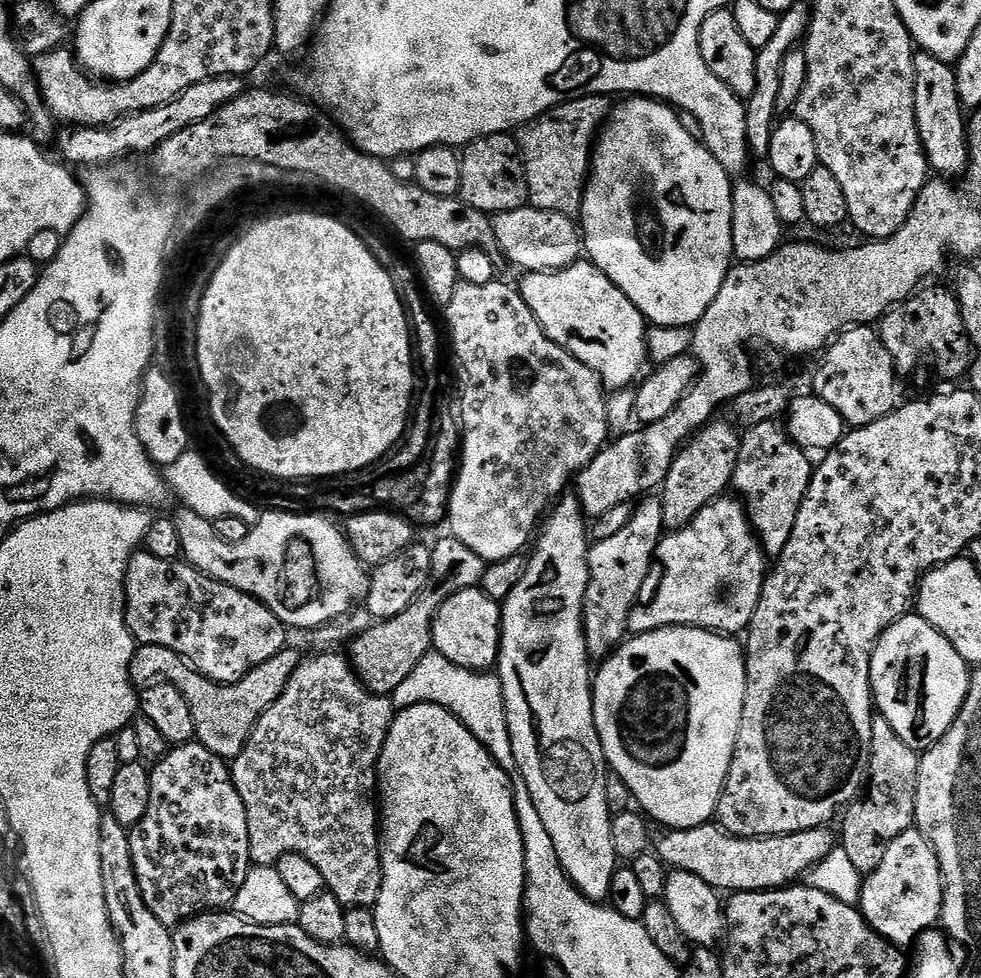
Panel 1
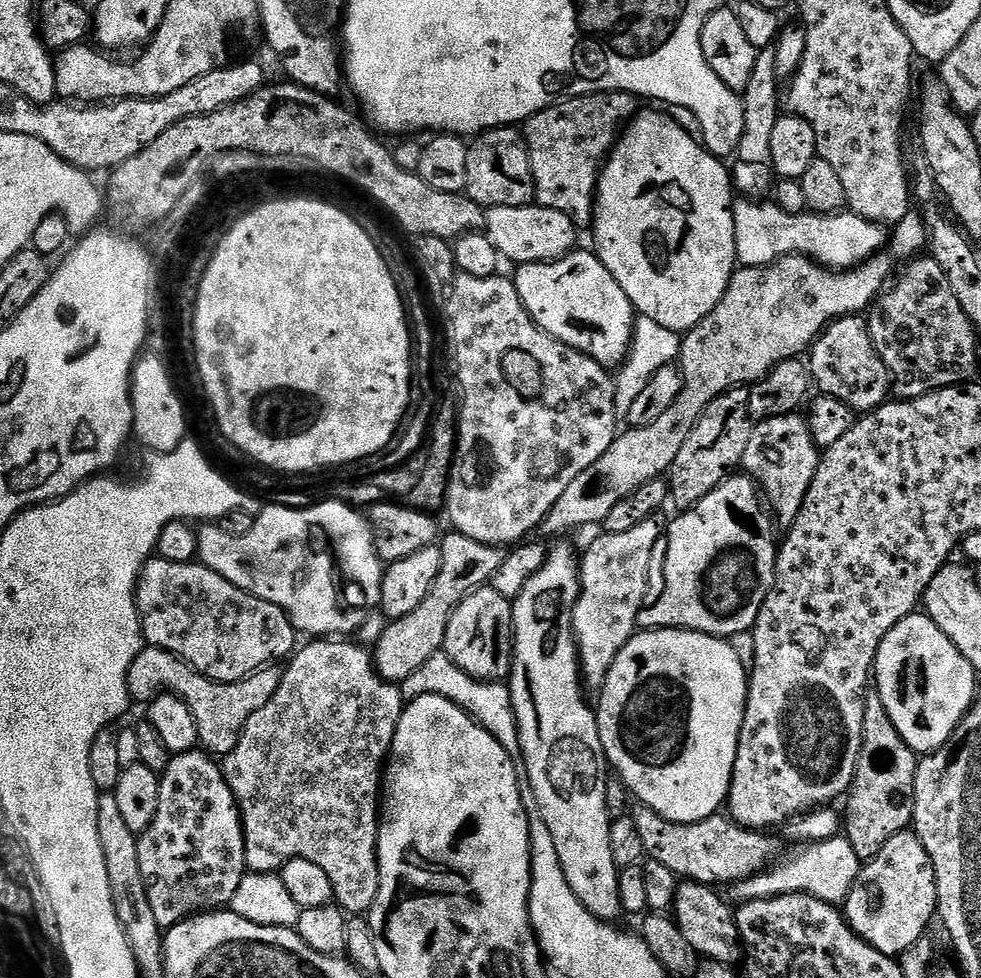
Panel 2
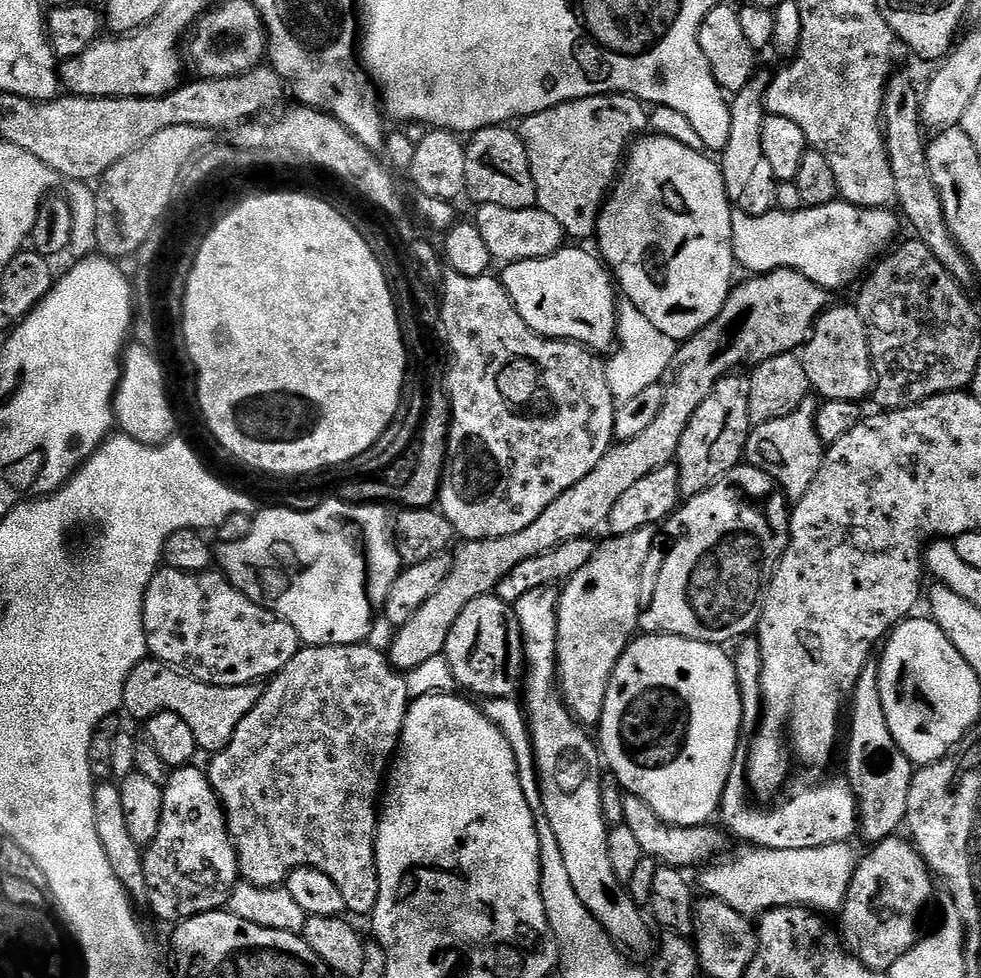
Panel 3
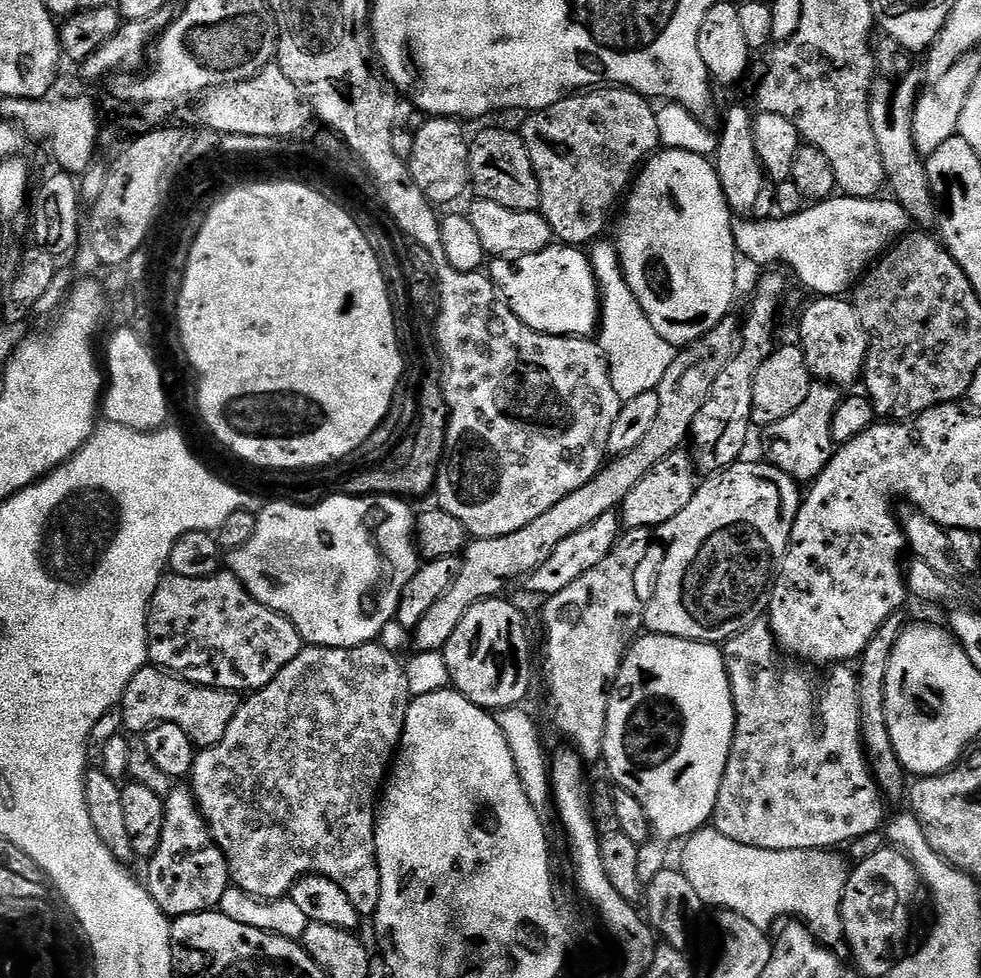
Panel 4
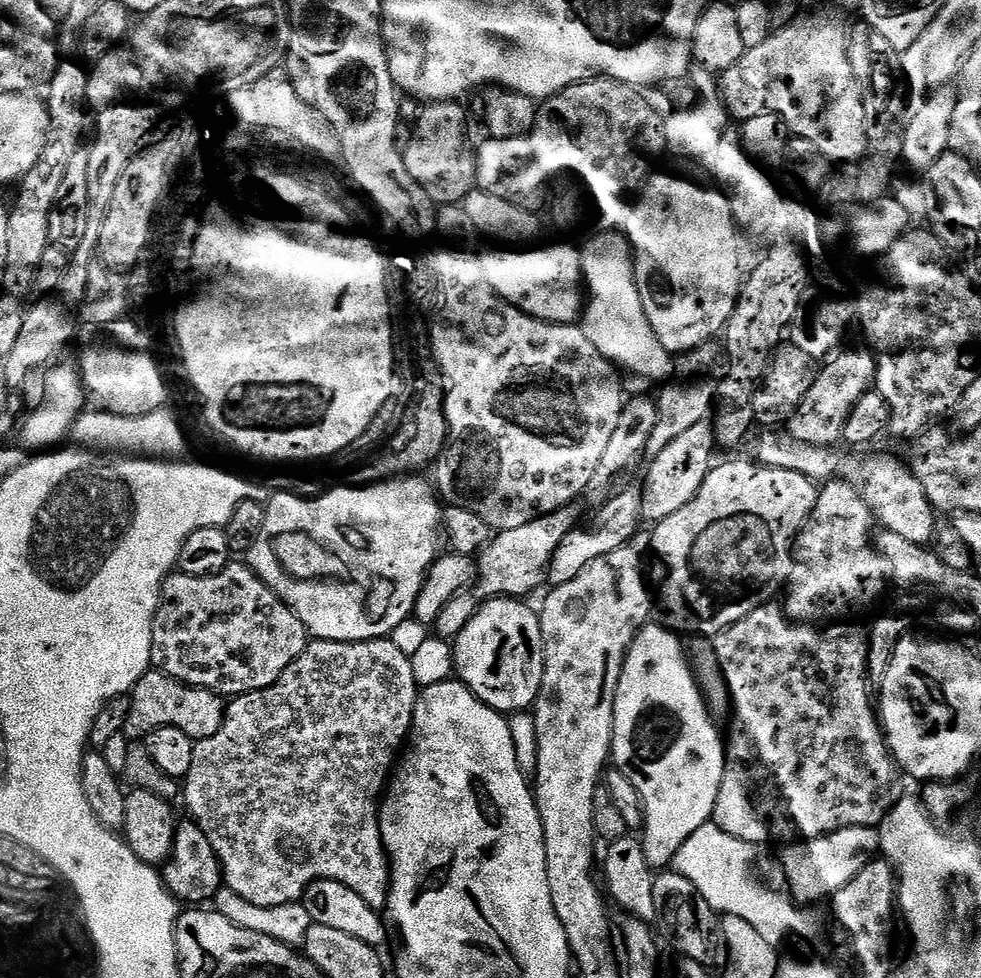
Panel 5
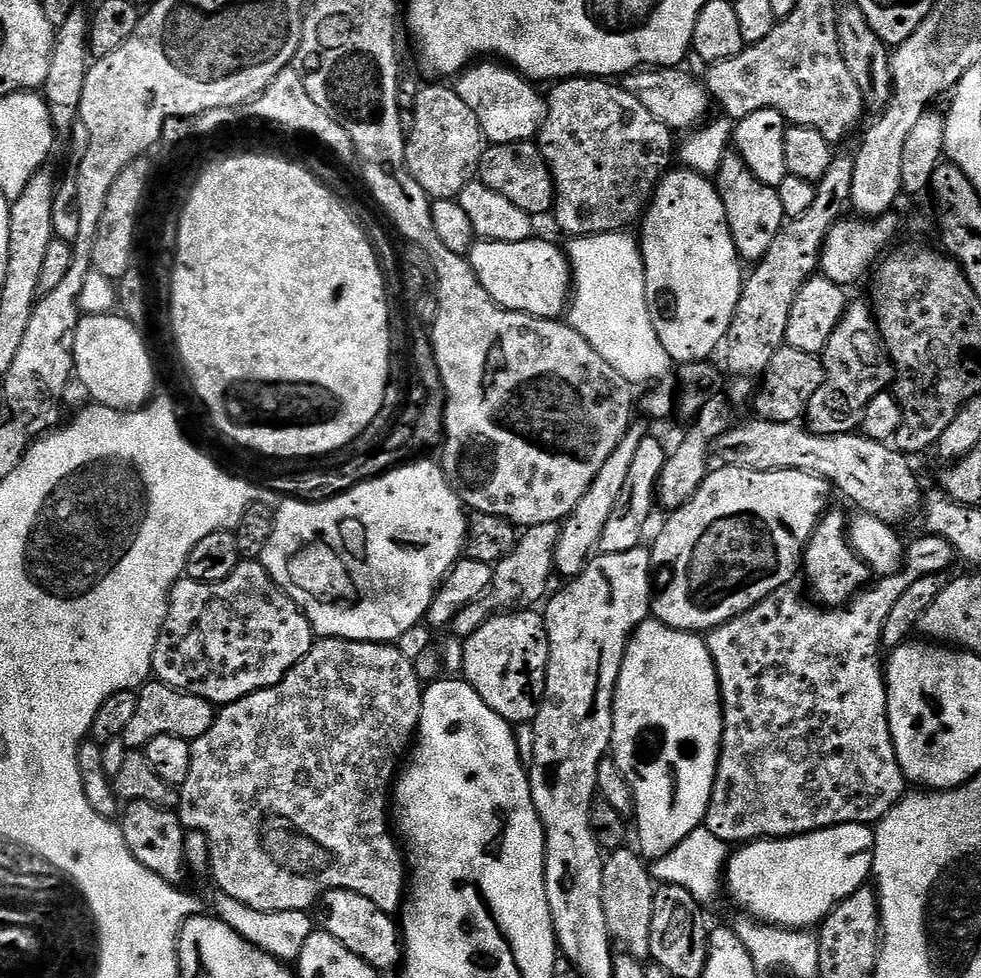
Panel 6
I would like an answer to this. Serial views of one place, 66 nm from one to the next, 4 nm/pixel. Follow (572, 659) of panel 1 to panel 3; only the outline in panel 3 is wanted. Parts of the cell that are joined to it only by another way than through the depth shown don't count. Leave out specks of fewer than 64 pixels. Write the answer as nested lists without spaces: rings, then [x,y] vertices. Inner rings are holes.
[[[547,586],[522,594],[520,601],[514,605],[520,635],[524,638],[526,661],[526,671],[522,676],[522,707],[528,717],[528,733],[532,736],[532,753],[536,759],[542,802],[546,818],[550,818],[550,830],[554,830],[558,838],[558,850],[562,850],[562,859],[566,861],[570,883],[578,898],[582,898],[586,910],[594,914],[621,949],[629,953],[644,952],[648,948],[648,940],[644,937],[648,928],[640,913],[643,911],[614,874],[614,866],[610,866],[608,857],[610,825],[604,818],[600,789],[602,753],[597,741],[588,737],[589,729],[568,711],[560,695],[556,670],[556,608],[559,604],[560,592]]]

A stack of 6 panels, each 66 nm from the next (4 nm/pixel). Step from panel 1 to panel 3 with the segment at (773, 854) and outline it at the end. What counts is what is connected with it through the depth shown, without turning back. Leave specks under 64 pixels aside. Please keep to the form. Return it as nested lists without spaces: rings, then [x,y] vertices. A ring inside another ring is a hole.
[[[631,794],[623,797],[621,812],[624,815],[622,822],[626,826],[630,826],[630,831],[634,833],[638,846],[642,846],[645,857],[651,858],[661,865],[689,870],[688,868],[694,867],[695,864],[707,865],[709,861],[719,857],[725,851],[725,849],[723,850],[725,833],[719,827],[712,828],[711,823],[689,828],[675,827],[667,824],[662,818],[658,818],[658,814],[654,814],[654,810],[650,810],[650,806],[645,800],[640,800]]]

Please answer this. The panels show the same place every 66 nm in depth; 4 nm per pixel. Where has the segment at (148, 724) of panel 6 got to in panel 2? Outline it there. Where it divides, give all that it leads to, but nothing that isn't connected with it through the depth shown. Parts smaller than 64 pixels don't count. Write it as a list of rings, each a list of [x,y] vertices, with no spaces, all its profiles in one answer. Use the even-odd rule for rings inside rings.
[[[144,646],[134,658],[134,662],[130,662],[128,695],[133,701],[144,700],[143,702],[151,702],[165,694],[184,700],[198,726],[200,744],[213,757],[223,758],[231,754],[234,746],[238,746],[240,732],[246,726],[250,714],[262,710],[262,706],[266,706],[266,702],[274,698],[274,690],[278,690],[281,675],[279,667],[269,666],[261,668],[259,672],[244,680],[220,684],[216,680],[201,676],[174,654],[161,648]]]

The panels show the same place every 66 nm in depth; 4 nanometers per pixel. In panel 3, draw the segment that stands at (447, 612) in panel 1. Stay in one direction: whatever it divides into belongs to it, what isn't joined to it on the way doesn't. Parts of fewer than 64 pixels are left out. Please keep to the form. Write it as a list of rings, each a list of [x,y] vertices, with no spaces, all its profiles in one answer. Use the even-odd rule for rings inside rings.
[[[494,594],[474,598],[458,614],[444,643],[442,653],[454,674],[457,685],[465,693],[479,698],[515,697],[522,688],[522,673],[526,668],[524,638],[516,620],[513,605]]]

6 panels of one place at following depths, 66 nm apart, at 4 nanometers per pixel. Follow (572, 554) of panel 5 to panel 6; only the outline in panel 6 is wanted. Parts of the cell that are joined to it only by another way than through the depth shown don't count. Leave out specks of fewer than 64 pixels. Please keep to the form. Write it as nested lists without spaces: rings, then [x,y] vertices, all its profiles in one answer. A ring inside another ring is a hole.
[[[655,434],[642,438],[634,459],[630,461],[630,475],[626,477],[626,486],[622,486],[622,494],[618,502],[614,502],[614,511],[611,512],[606,526],[602,530],[602,538],[598,545],[603,554],[626,554],[626,550],[634,550],[645,543],[644,531],[648,528],[648,519],[652,516],[652,504],[657,503],[658,496],[656,482],[662,474],[662,466],[666,466],[669,449]]]

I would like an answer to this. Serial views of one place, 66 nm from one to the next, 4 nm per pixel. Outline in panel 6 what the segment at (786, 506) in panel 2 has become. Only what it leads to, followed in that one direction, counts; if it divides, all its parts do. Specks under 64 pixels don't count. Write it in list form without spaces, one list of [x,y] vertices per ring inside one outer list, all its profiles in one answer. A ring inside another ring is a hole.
[[[849,303],[834,334],[830,334],[830,342],[822,353],[822,359],[825,363],[824,381],[818,390],[814,390],[814,398],[810,398],[808,403],[806,427],[809,432],[819,436],[857,431],[870,398],[885,391],[894,379],[892,359],[884,350],[871,307],[867,303]]]

